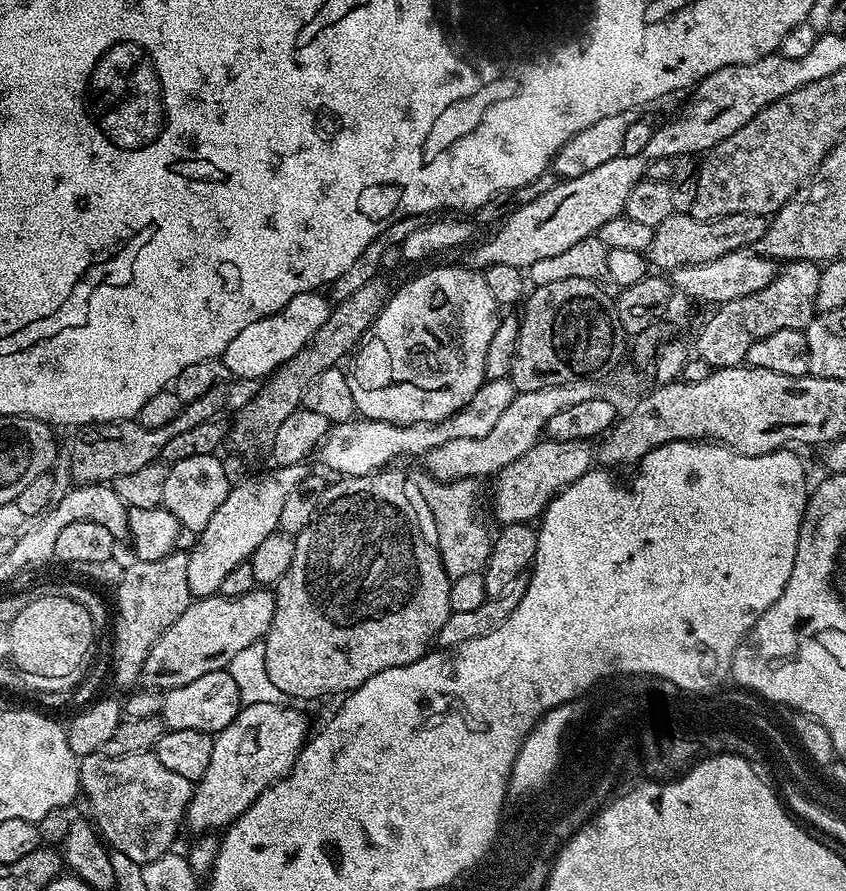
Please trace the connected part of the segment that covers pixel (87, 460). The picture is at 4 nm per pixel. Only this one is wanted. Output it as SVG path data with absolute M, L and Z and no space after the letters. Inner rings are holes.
M221 386L208 390L202 398L183 405L180 413L166 426L158 430L146 430L135 422L117 422L103 429L104 440L84 440L72 452L72 476L77 485L105 484L114 478L122 478L122 474L134 474L134 470L142 470L142 466L153 463L161 450L178 434L183 434L193 426L202 426L211 420L220 420L228 408L227 387Z

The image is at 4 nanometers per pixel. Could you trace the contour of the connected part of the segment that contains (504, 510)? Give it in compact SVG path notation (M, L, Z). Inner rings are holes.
M541 439L522 458L510 462L496 473L492 488L492 508L501 525L532 522L543 513L544 508L566 487L578 482L594 464L594 448L589 441L558 442Z

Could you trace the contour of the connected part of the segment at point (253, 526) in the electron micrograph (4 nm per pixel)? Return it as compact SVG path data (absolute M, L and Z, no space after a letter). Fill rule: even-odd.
M306 462L275 467L262 476L250 478L229 489L226 498L211 515L206 526L195 537L195 544L184 562L183 571L191 597L207 598L215 595L221 582L232 569L241 567L251 559L259 543L273 535L279 527L282 505L286 494L311 477L312 472Z

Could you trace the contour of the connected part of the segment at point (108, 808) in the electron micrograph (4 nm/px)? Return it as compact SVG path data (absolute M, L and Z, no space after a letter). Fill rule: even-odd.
M152 750L132 752L120 757L93 754L85 760L83 757L79 765L80 792L88 795L95 831L113 853L143 865L173 847L176 827L183 816L185 819L194 795L193 781L182 778L182 774L166 770Z

